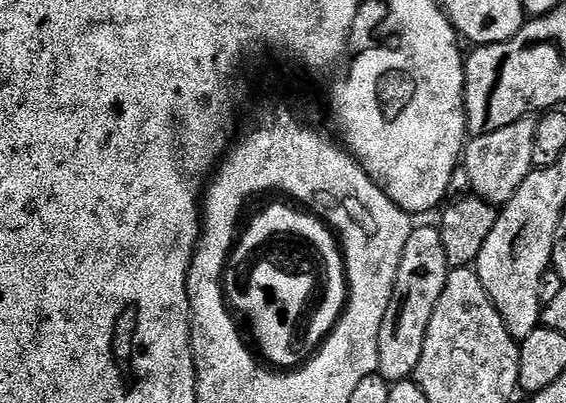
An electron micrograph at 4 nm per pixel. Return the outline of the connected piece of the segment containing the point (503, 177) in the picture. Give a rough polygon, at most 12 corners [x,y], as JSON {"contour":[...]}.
{"contour":[[535,121],[468,140],[470,192],[502,207],[533,168]]}

